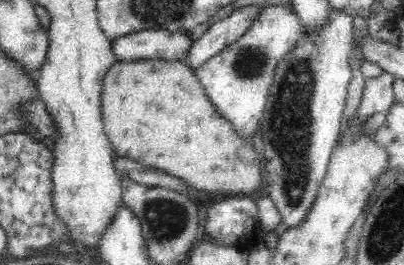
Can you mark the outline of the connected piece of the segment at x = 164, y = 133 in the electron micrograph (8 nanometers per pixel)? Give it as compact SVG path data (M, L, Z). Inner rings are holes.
M119 61L103 78L101 111L112 150L158 169L203 194L249 195L265 185L263 166L251 140L239 138L205 95L185 61Z

